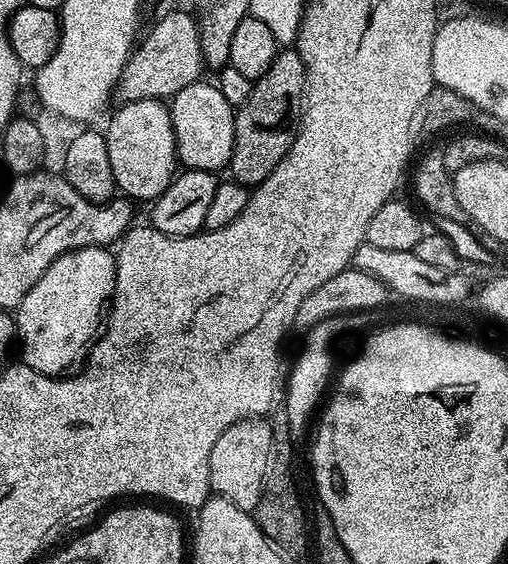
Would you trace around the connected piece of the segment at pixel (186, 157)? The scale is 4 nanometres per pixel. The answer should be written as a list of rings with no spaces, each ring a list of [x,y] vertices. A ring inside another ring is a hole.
[[[212,81],[187,84],[168,103],[171,124],[177,141],[177,161],[186,170],[226,169],[235,144],[235,107],[227,104],[223,92]]]

